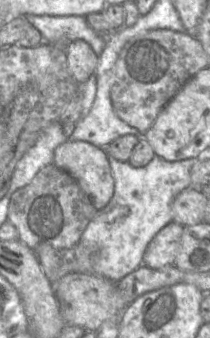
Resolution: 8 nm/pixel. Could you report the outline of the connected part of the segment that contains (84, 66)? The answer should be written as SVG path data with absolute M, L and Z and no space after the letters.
M74 40L67 48L67 64L71 76L80 84L84 84L95 74L99 56L84 40Z

